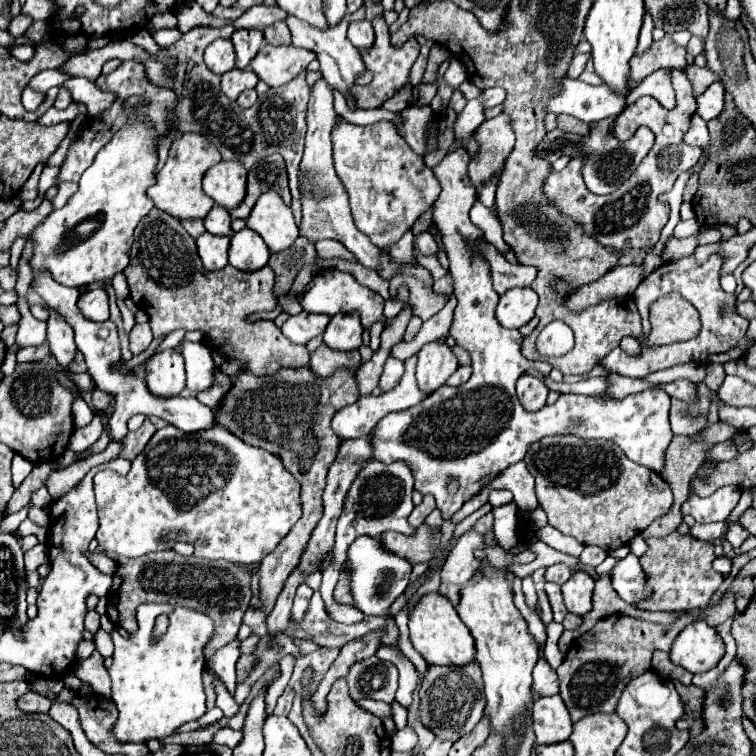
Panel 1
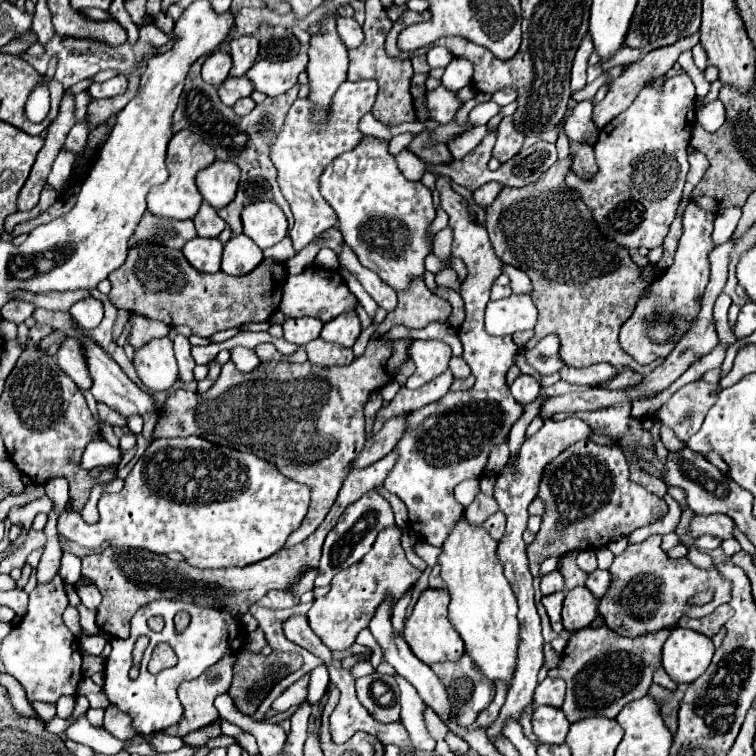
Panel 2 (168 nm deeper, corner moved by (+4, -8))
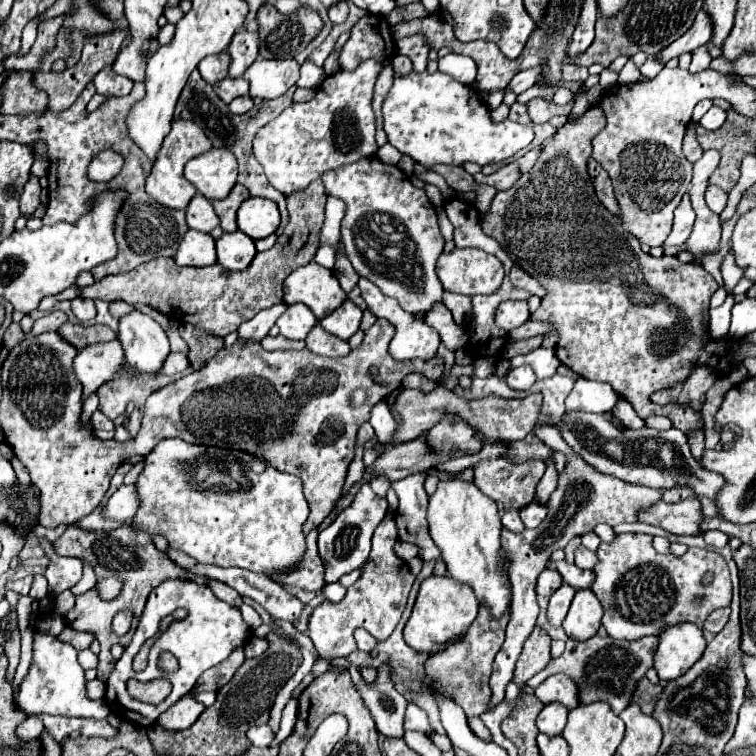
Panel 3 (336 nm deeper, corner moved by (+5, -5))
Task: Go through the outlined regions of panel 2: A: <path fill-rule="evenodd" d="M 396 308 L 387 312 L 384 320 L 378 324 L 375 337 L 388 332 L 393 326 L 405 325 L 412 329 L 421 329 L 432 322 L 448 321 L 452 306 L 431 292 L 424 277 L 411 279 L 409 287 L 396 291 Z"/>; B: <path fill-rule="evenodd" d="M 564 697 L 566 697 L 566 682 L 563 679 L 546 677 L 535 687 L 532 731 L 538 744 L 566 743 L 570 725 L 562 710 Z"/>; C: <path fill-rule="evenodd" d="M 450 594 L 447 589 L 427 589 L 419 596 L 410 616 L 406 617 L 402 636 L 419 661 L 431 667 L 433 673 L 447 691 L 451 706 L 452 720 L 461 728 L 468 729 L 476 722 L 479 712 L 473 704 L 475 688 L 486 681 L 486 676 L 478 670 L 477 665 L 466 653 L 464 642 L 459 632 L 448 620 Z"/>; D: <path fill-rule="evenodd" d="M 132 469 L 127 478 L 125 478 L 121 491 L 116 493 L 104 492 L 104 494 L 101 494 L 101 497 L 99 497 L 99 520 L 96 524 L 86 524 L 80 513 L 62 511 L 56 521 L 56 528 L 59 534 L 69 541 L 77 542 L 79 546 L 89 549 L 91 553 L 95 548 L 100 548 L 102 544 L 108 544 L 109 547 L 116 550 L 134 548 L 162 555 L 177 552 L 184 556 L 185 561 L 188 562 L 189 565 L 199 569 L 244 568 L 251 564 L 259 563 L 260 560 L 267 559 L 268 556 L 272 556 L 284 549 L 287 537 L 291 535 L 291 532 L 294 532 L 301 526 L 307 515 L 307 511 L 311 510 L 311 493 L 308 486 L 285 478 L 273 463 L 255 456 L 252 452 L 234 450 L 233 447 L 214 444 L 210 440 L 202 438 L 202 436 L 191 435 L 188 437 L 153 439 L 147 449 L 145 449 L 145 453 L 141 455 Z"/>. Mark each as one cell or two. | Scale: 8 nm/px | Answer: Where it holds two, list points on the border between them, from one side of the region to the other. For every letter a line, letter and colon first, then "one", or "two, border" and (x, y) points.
A: one
B: two, border (534, 707), (543, 704), (561, 708)
C: two, border (465, 652), (457, 661), (443, 661), (433, 663), (430, 666)
D: one

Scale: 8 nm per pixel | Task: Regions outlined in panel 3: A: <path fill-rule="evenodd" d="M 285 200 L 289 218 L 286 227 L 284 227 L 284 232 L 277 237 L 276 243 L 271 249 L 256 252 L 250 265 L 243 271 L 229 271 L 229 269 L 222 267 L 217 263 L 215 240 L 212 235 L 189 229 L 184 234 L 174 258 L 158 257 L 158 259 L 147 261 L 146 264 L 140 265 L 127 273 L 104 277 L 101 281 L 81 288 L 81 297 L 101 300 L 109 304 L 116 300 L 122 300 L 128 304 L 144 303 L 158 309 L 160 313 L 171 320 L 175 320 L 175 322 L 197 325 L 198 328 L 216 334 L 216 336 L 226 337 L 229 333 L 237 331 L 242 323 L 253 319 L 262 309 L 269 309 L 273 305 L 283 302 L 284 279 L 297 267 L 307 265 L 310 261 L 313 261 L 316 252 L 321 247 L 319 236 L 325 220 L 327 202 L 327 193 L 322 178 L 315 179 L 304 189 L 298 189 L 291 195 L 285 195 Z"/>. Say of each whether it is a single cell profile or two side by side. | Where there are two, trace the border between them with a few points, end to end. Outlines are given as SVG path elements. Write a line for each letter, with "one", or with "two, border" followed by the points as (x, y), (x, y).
A: two, border (174, 258), (173, 261), (179, 266), (205, 266), (216, 263)

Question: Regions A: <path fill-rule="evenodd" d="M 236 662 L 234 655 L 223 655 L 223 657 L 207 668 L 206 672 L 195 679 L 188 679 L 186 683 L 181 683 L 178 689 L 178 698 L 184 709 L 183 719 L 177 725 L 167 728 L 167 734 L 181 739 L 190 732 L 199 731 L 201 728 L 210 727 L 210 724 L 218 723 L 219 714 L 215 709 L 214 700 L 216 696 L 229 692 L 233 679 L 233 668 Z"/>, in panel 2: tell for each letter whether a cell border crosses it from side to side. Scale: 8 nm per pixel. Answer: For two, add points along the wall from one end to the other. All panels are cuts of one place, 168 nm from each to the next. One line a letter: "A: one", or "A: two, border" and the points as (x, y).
A: one

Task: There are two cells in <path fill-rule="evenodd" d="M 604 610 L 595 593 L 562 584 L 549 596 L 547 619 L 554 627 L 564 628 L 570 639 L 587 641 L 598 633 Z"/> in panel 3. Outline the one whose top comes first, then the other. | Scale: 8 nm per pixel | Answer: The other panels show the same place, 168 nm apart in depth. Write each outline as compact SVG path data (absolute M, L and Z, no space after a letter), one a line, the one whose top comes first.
M562 584L557 591L552 593L552 596L549 596L547 619L552 626L561 628L572 600L574 600L576 590L571 585Z
M590 588L576 590L561 628L570 639L587 641L598 633L603 615L600 600Z

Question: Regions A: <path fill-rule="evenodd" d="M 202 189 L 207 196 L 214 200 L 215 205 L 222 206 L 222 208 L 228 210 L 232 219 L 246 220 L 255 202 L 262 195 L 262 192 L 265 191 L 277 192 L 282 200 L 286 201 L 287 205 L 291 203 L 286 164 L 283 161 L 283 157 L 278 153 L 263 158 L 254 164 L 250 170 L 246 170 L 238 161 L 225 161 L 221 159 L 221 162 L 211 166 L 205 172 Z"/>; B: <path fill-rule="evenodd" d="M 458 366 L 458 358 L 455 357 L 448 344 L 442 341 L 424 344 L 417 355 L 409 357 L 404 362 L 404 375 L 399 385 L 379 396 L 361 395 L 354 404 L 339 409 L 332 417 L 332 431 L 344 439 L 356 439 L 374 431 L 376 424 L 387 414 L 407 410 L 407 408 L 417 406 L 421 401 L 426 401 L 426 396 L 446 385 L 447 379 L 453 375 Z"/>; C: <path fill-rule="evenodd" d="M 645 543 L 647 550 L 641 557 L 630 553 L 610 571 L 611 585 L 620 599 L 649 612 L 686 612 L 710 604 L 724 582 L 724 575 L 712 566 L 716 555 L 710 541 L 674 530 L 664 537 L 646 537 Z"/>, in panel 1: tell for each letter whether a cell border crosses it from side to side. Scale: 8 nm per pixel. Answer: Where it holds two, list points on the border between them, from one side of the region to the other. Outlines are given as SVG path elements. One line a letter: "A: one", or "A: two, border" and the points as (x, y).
A: two, border (248, 170), (244, 196), (238, 205), (229, 211)
B: two, border (416, 355), (415, 378), (419, 389), (425, 396)
C: two, border (639, 557), (649, 594), (634, 605)

